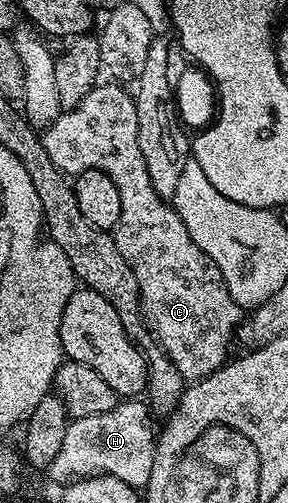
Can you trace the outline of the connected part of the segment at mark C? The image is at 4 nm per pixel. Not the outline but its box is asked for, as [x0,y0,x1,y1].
[41,84,241,383]

